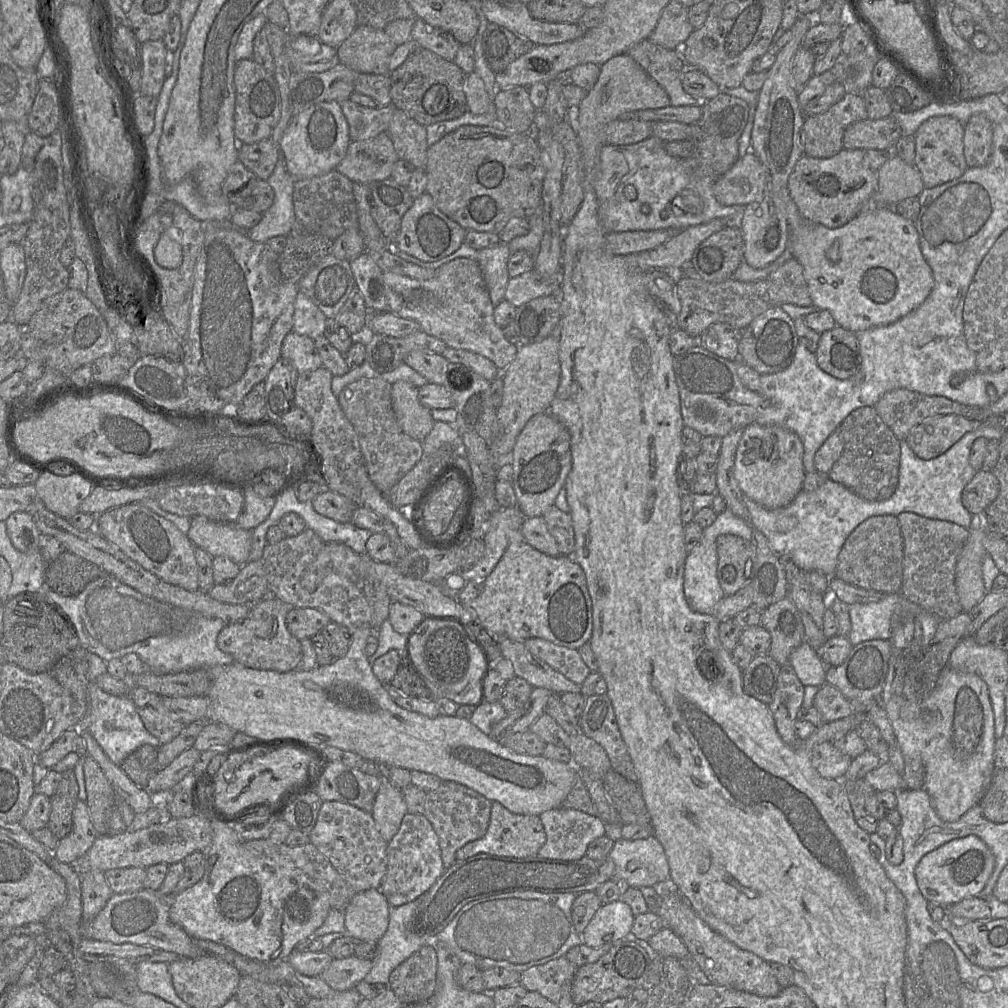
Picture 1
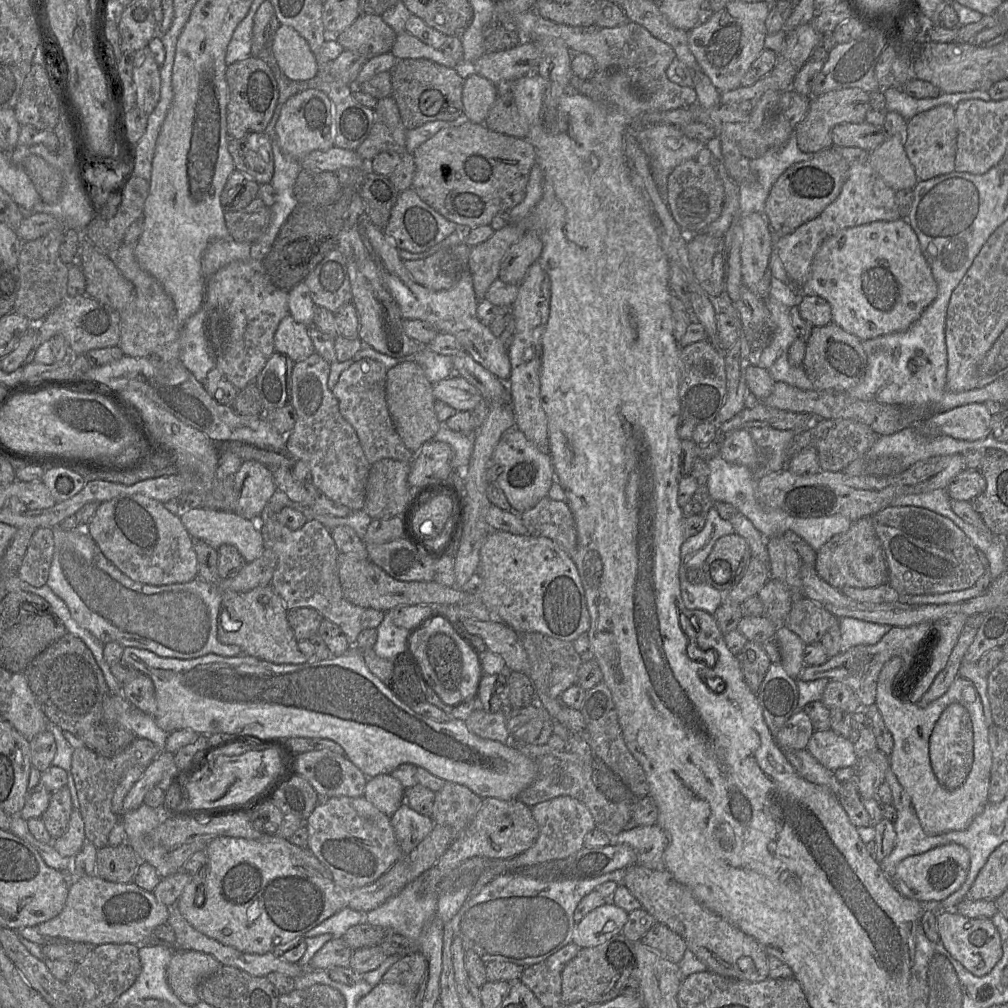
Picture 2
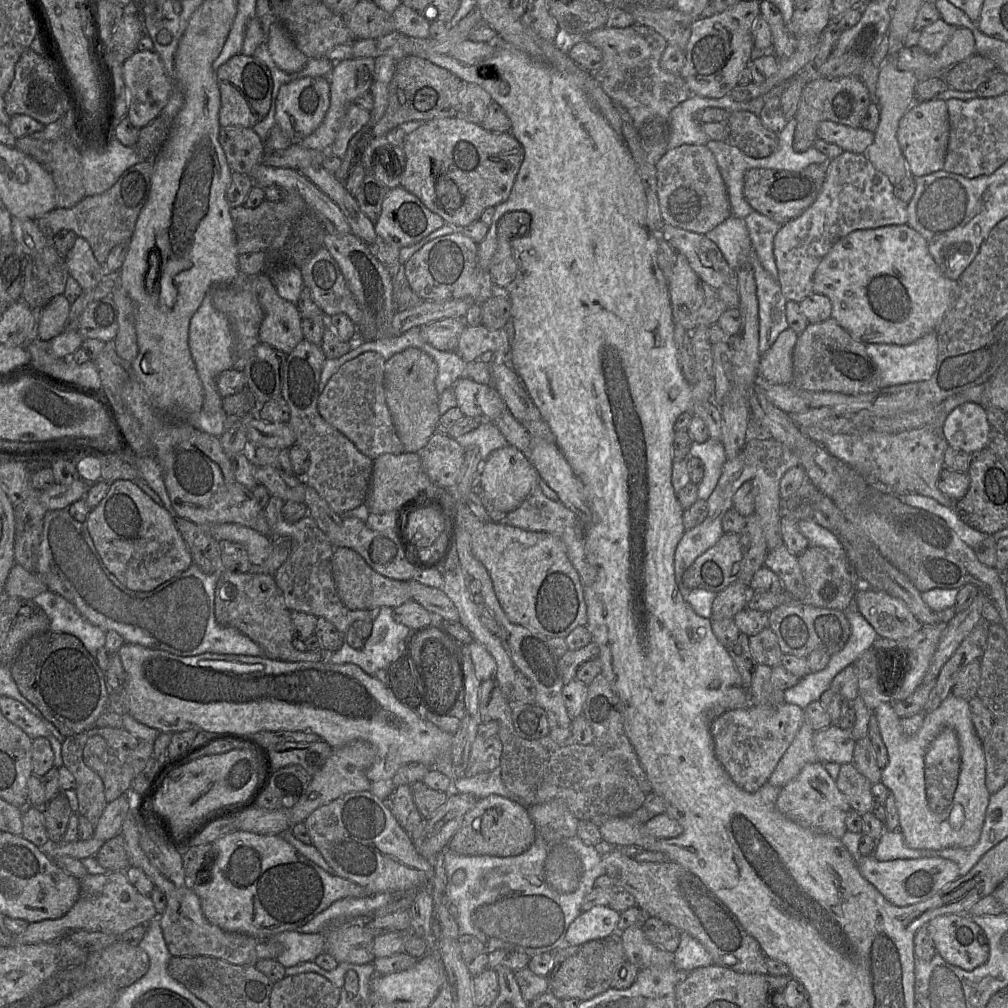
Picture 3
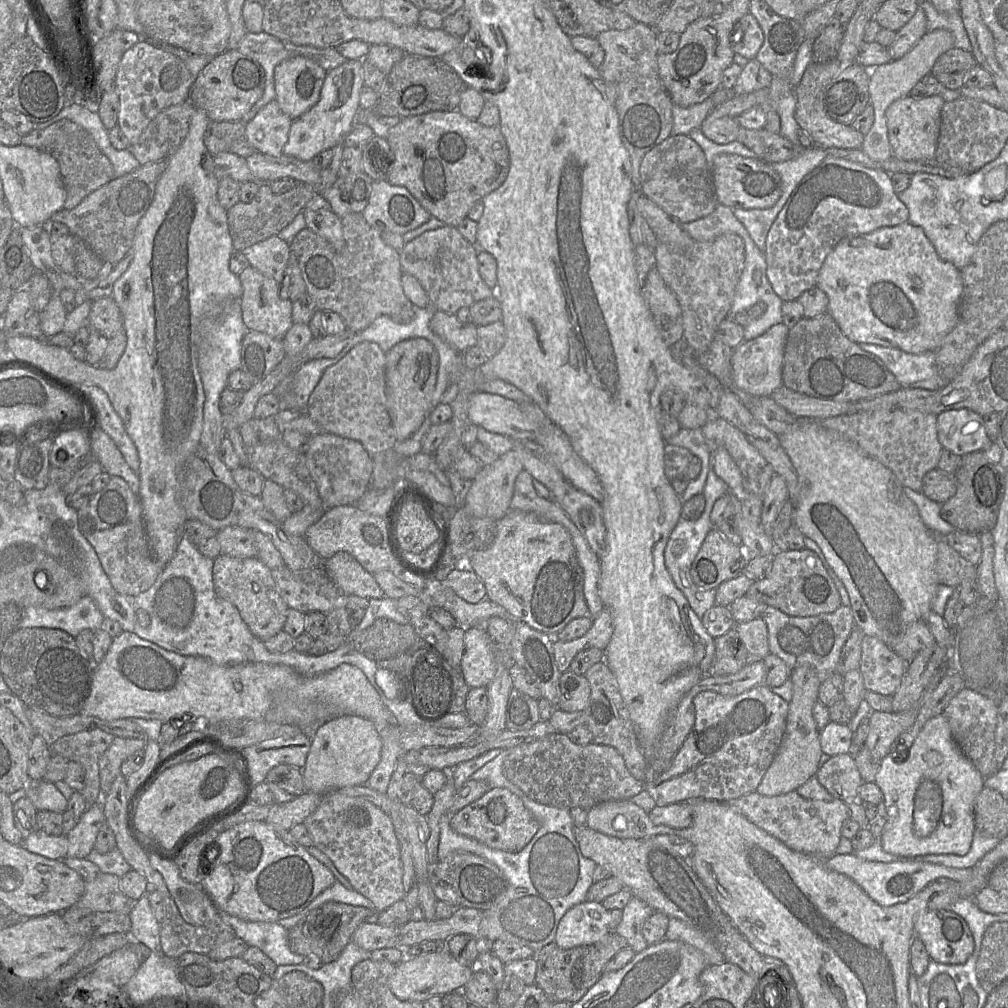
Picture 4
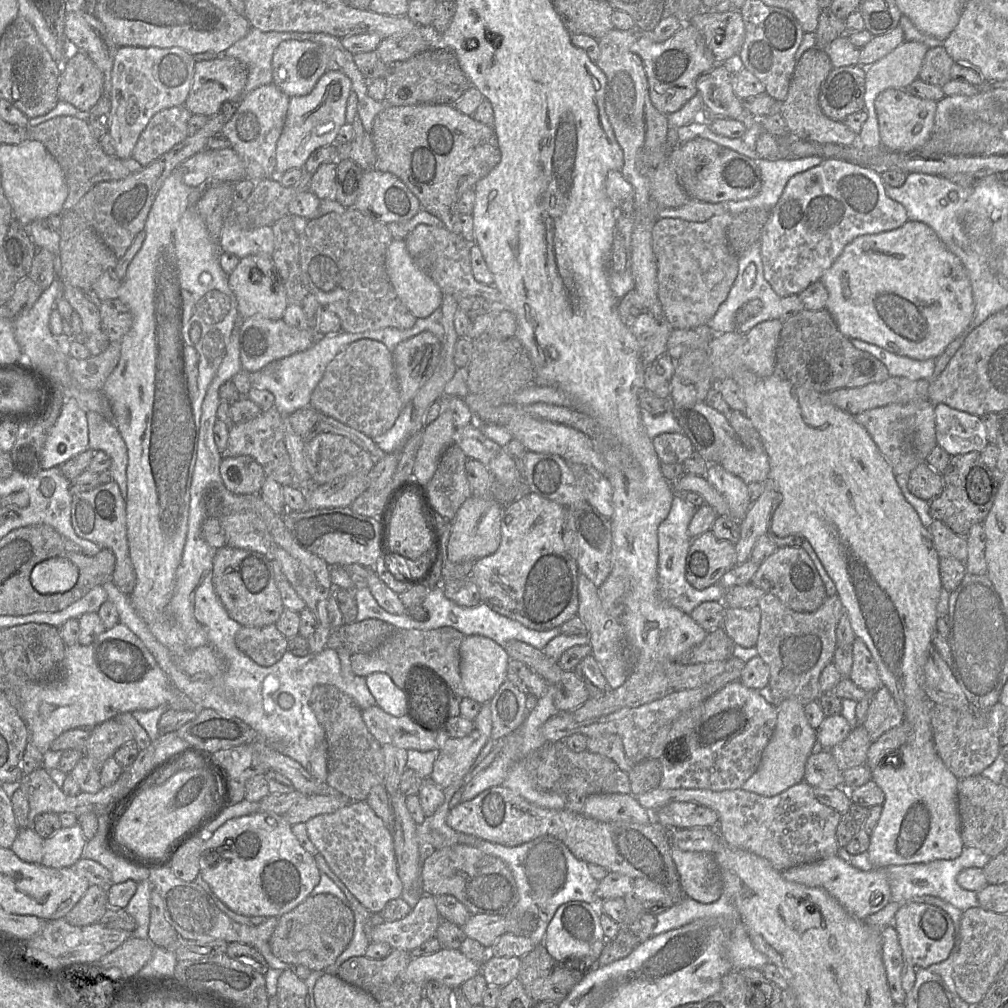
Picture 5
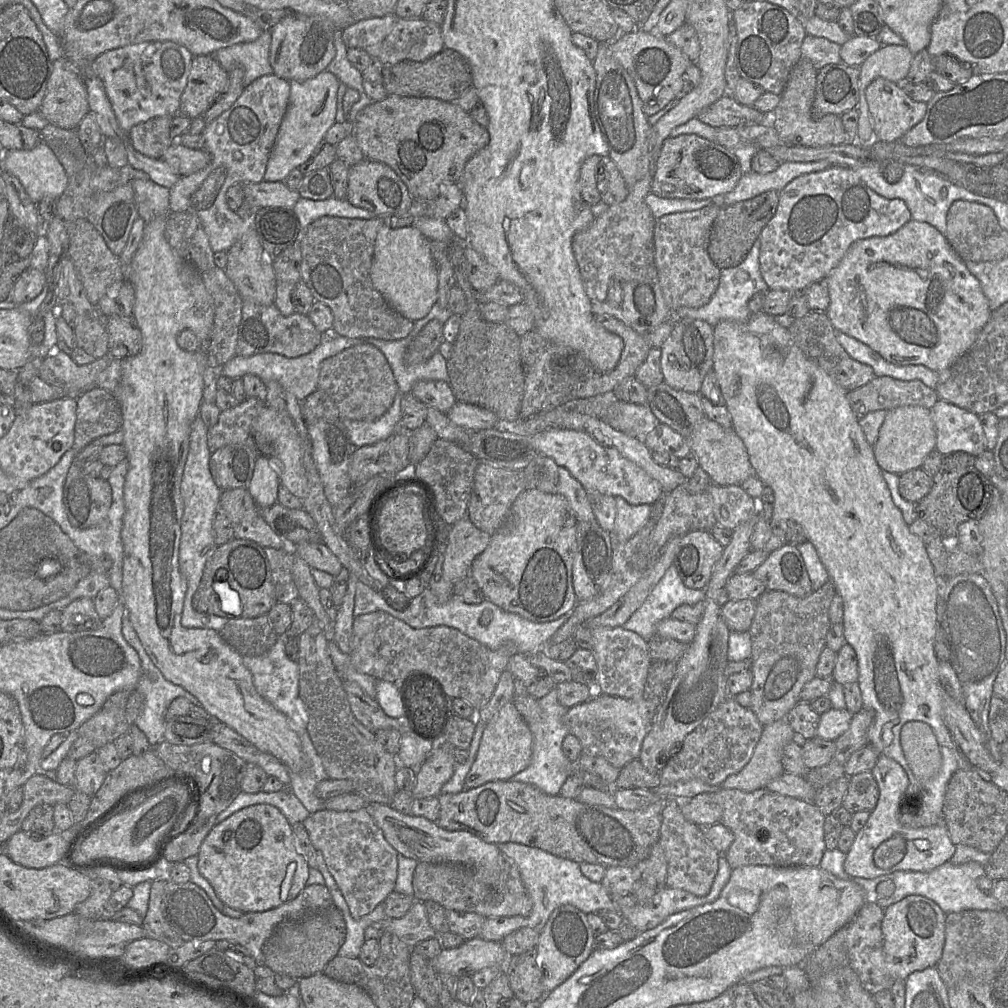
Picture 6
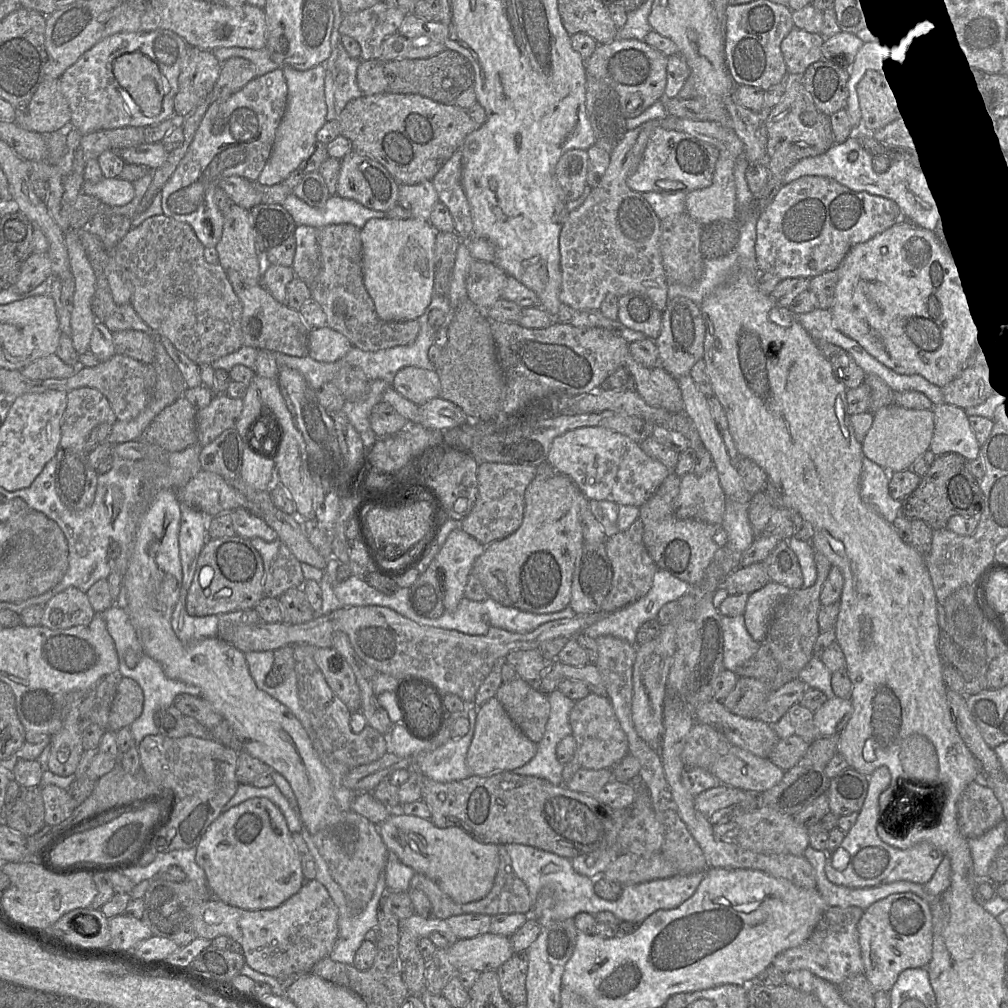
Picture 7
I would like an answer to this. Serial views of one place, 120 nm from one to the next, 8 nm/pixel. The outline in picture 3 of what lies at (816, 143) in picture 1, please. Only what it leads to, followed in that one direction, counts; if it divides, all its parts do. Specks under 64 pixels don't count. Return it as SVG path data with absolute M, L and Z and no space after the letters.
M814 76L804 87L798 111L795 115L797 125L794 131L793 148L804 152L813 146L818 138L817 127L822 121L832 121L852 128L860 127L872 96L863 81L857 76L845 76L834 79Z

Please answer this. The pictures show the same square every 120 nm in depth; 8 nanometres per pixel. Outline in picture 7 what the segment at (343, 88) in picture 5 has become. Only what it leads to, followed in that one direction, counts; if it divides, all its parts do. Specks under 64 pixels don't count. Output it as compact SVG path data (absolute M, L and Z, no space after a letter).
M318 65L305 71L290 67L281 69L288 87L287 106L277 128L269 159L257 179L258 184L263 186L281 184L294 170L298 169L316 144L317 132L327 122L324 66Z

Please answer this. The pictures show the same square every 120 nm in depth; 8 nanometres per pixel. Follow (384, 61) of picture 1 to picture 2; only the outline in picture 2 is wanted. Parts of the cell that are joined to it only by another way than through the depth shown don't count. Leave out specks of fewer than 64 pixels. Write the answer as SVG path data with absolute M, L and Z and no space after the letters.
M360 14L354 23L339 34L337 41L344 48L367 60L391 51L397 34L381 16Z

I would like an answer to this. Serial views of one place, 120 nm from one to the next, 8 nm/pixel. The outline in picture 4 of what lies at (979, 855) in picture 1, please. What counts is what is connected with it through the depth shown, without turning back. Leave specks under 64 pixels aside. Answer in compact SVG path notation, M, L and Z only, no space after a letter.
M833 854L824 860L825 866L833 871L851 878L877 904L892 906L904 903L914 897L930 883L946 878L954 881L965 881L972 875L972 868L950 868L927 862L876 862L857 857L856 854Z

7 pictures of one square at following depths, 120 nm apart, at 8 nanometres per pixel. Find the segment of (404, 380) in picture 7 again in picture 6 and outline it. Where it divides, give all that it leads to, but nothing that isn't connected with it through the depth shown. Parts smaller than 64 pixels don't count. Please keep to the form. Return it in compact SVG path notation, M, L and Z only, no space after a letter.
M422 380L417 382L411 394L426 406L446 414L456 403L450 385L445 381Z

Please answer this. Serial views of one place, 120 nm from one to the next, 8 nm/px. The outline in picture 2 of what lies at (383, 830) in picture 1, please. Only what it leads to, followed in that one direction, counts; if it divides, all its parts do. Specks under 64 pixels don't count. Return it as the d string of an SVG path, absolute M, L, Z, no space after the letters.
M391 774L368 778L364 791L367 801L390 818L405 802L404 795L405 788Z

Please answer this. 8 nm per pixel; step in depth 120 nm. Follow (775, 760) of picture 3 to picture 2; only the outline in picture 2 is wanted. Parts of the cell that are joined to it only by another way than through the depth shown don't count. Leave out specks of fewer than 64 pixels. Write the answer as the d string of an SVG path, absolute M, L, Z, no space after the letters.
M799 709L778 731L774 739L782 751L803 750L807 748L814 731L804 709Z

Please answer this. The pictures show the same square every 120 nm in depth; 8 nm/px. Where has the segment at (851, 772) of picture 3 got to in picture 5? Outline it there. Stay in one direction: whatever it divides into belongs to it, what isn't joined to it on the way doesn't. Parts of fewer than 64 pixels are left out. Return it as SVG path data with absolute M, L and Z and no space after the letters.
M817 742L807 759L803 781L823 789L843 787L843 771L839 769L831 751L823 750Z

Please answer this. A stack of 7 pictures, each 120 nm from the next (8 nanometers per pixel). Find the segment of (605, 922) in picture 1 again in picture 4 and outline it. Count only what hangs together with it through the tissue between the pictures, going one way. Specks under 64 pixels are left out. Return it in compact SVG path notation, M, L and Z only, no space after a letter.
M584 901L559 921L554 943L561 949L595 944L609 934L610 911L599 902Z

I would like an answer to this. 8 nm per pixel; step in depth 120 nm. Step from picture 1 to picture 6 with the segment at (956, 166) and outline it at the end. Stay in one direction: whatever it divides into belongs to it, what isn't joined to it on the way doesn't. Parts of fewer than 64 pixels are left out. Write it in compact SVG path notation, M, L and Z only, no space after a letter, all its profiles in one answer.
M884 78L874 79L866 88L874 139L899 141L925 116L927 103L912 100L902 84Z

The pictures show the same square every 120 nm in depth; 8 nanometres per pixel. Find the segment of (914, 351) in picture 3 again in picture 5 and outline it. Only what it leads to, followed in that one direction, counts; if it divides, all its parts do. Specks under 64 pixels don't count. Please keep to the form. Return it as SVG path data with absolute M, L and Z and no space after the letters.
M859 339L849 340L857 349L868 352L879 359L886 366L890 376L906 377L911 380L930 380L934 374L936 358L917 360L897 355Z

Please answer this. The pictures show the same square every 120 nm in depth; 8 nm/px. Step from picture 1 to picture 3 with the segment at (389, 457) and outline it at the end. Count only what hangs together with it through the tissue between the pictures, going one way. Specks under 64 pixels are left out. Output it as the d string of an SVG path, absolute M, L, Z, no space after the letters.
M367 351L345 362L329 379L317 402L318 412L323 419L372 460L382 454L404 452L386 403L385 361L379 353Z

